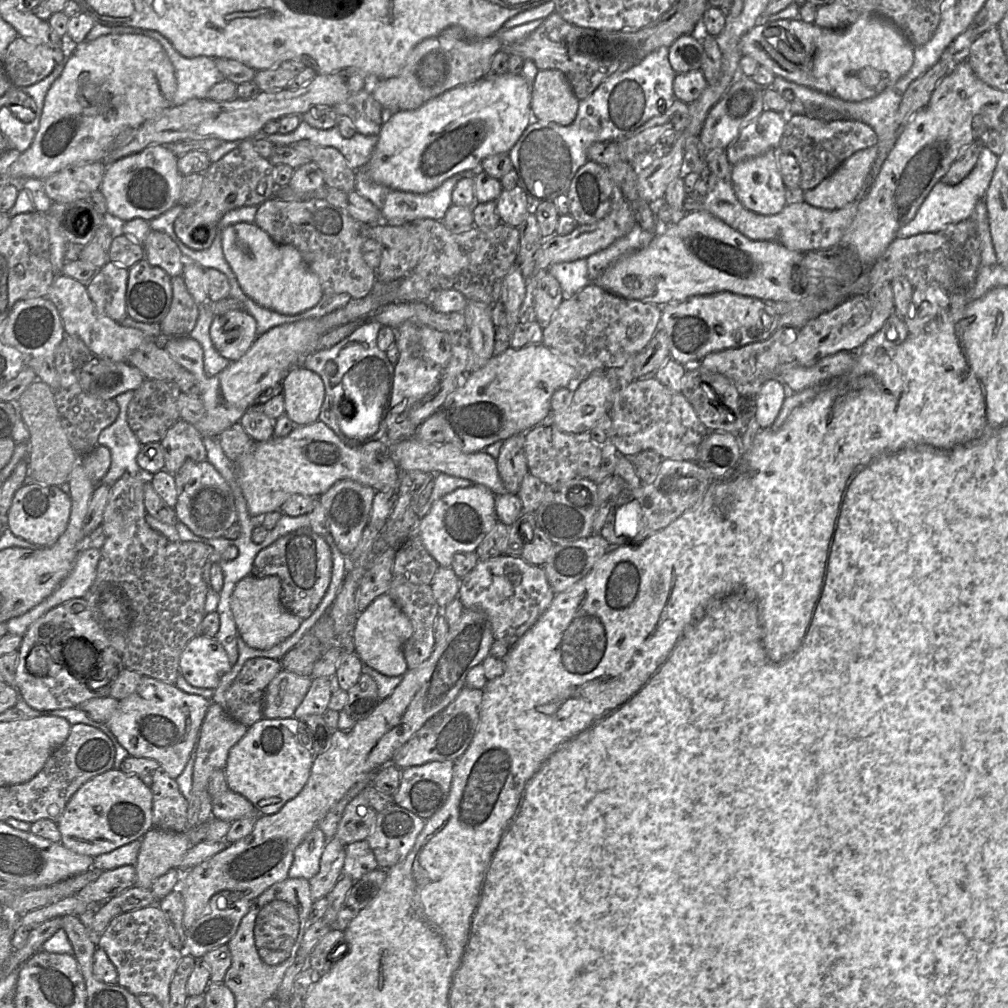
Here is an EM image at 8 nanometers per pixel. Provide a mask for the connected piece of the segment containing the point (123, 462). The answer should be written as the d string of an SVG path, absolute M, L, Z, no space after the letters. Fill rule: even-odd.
M126 391L114 398L119 406L119 415L98 437L98 445L107 447L111 453L108 472L96 485L111 486L124 474L139 476L142 471L137 463L142 444L131 430L127 421L127 409L134 391Z

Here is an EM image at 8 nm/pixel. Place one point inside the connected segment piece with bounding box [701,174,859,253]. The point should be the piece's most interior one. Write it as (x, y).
(800, 227)

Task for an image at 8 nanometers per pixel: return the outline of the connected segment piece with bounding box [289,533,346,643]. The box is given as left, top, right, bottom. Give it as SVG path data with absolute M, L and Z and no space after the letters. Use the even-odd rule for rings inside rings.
M330 533L323 537L332 551L333 572L331 582L316 610L309 618L301 622L300 627L297 629L297 634L289 639L289 641L294 641L294 643L298 643L332 605L346 575L346 556L338 549Z

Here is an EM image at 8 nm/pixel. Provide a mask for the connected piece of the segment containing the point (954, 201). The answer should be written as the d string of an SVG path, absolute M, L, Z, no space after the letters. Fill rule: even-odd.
M986 146L982 149L975 167L958 184L948 185L939 181L925 198L915 217L897 232L897 237L906 238L921 233L934 233L945 229L951 224L969 219L977 203L985 198L998 162L998 156Z

